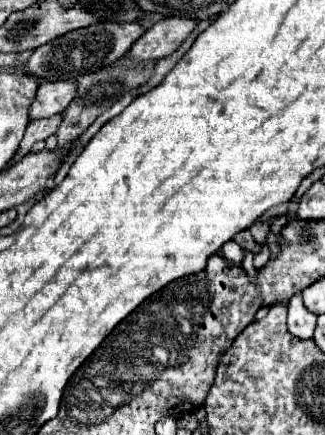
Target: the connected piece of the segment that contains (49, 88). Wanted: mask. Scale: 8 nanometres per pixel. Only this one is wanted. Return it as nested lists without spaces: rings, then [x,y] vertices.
[[[46,82],[40,84],[34,96],[34,102],[28,106],[30,120],[36,118],[50,118],[58,112],[62,112],[72,98],[76,96],[76,84],[74,82]]]

